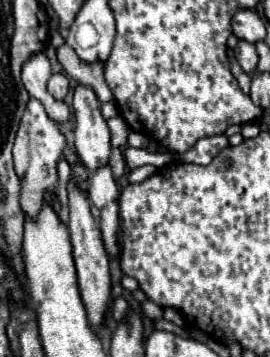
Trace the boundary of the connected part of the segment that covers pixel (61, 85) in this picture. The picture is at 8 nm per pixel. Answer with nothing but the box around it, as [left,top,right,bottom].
[48,73,68,99]

